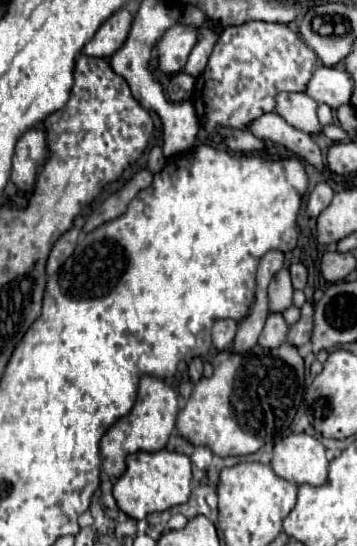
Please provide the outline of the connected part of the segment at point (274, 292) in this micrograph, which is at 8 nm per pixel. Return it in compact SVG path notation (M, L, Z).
M281 270L275 274L275 278L269 284L269 310L271 312L283 312L291 306L293 288L289 280L289 270Z

